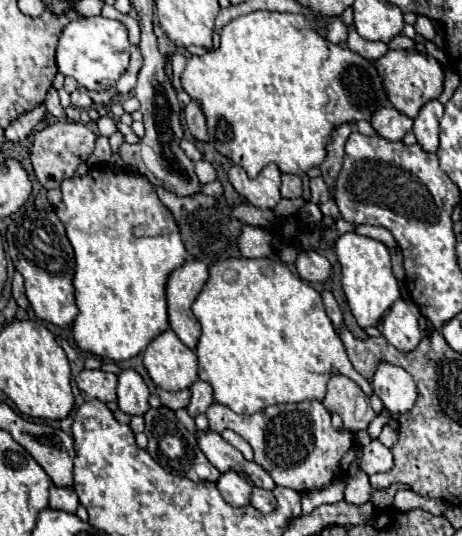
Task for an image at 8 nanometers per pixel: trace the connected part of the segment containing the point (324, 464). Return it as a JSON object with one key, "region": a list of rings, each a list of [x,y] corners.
{"region":[[[304,400],[298,404],[274,404],[252,416],[236,414],[228,406],[214,402],[206,410],[210,430],[224,432],[226,428],[240,434],[254,450],[254,462],[264,468],[276,486],[292,488],[300,494],[328,488],[340,472],[340,460],[356,446],[348,428],[336,430],[330,422],[330,412],[320,400]]]}

